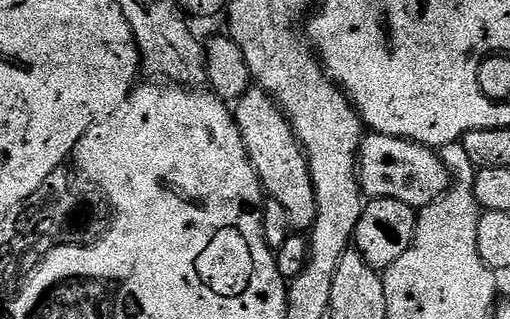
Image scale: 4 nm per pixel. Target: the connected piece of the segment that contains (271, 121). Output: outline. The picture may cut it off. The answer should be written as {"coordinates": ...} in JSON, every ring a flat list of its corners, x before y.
{"coordinates":[[250,88,234,103,234,117,236,126,240,129,242,144,254,172,260,177,265,195,282,204,282,209,286,211,286,220,290,220,293,231,311,231,316,219,314,184,310,180,304,147,296,139,296,133,292,131,280,105,266,91]]}

